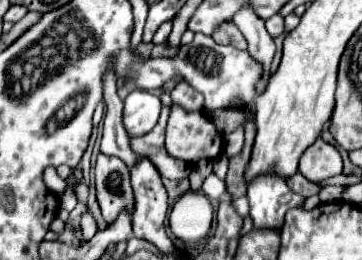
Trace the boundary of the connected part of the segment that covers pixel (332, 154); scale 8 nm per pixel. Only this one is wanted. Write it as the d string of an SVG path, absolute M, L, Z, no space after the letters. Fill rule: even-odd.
M321 137L305 149L299 161L299 173L305 175L309 181L325 181L343 173L343 159L339 151L323 141Z

